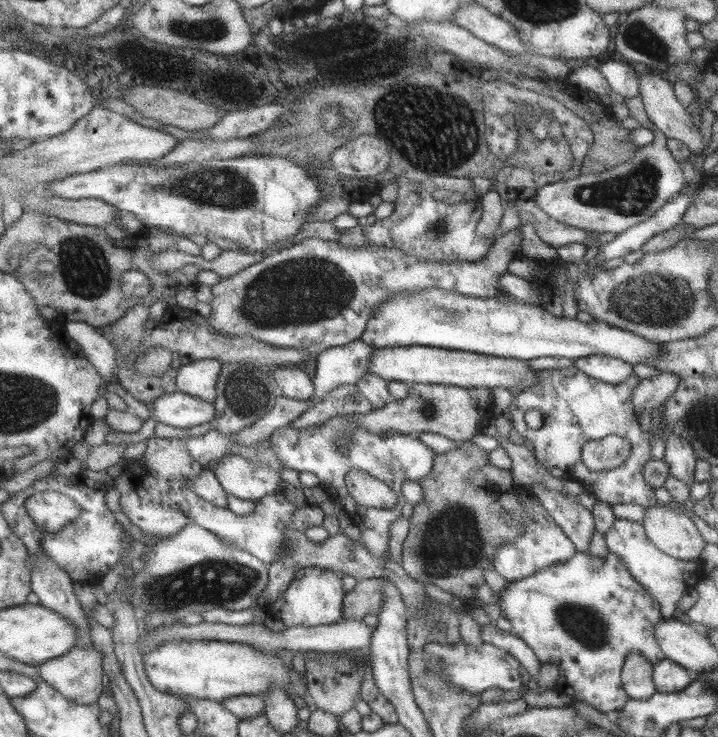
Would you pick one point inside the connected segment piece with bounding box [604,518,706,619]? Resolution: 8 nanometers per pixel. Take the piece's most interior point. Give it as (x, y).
(667, 579)

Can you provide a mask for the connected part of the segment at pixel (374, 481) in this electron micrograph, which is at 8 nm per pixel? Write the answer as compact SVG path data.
M352 469L348 473L347 482L352 496L365 507L392 509L400 500L388 484L364 469Z

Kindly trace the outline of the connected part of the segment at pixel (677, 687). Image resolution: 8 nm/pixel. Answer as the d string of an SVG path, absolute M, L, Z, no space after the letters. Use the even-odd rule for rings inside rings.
M668 658L653 665L653 681L656 690L670 693L684 690L694 680L694 675L676 661Z

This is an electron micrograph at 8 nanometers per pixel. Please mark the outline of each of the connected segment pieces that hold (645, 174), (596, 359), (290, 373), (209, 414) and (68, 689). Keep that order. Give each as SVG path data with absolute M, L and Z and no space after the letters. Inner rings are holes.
M654 128L653 132L655 134L654 142L634 151L633 158L627 162L617 162L611 169L604 168L594 174L584 174L584 176L580 174L576 178L546 184L536 190L532 200L557 222L598 234L611 232L618 235L628 228L648 220L662 208L663 204L668 202L668 198L682 190L686 184L682 166L667 148L667 137L661 134L657 128Z
M600 354L575 358L573 366L595 380L613 385L620 384L635 374L632 364Z
M275 368L274 378L281 393L296 400L312 400L316 394L314 378L300 368Z
M180 390L160 397L152 410L158 423L184 429L206 422L214 424L219 412L216 402L208 402L204 398Z
M93 647L92 649L76 648L46 664L38 664L38 667L42 673L42 680L54 685L69 700L82 705L94 705L100 702L106 691L106 687L104 687L104 674L107 674L105 664L104 654Z

